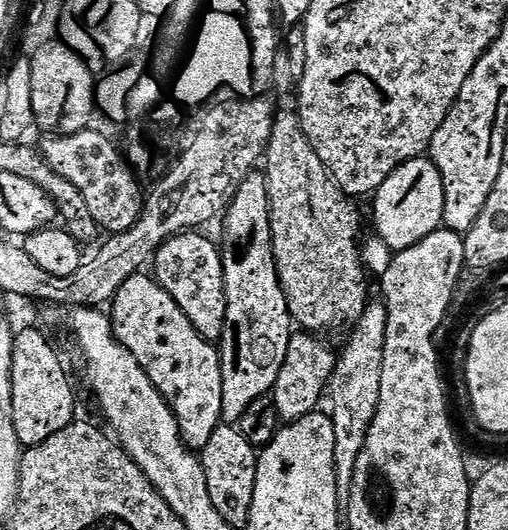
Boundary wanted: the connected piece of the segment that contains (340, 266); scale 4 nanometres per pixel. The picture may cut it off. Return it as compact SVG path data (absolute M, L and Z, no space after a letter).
M279 110L274 117L274 128L272 129L272 137L270 143L266 146L264 156L264 174L267 183L267 197L270 199L270 223L271 237L274 245L275 265L279 273L279 283L283 287L284 297L287 301L287 307L293 322L297 324L303 332L325 333L324 331L338 331L341 327L346 329L353 328L354 324L365 311L368 302L370 287L366 284L366 267L362 264L362 215L358 212L358 207L353 198L346 192L338 188L337 181L330 174L329 169L324 165L324 161L320 161L320 157L316 153L313 143L304 133L302 123L298 120L297 110L290 111Z

